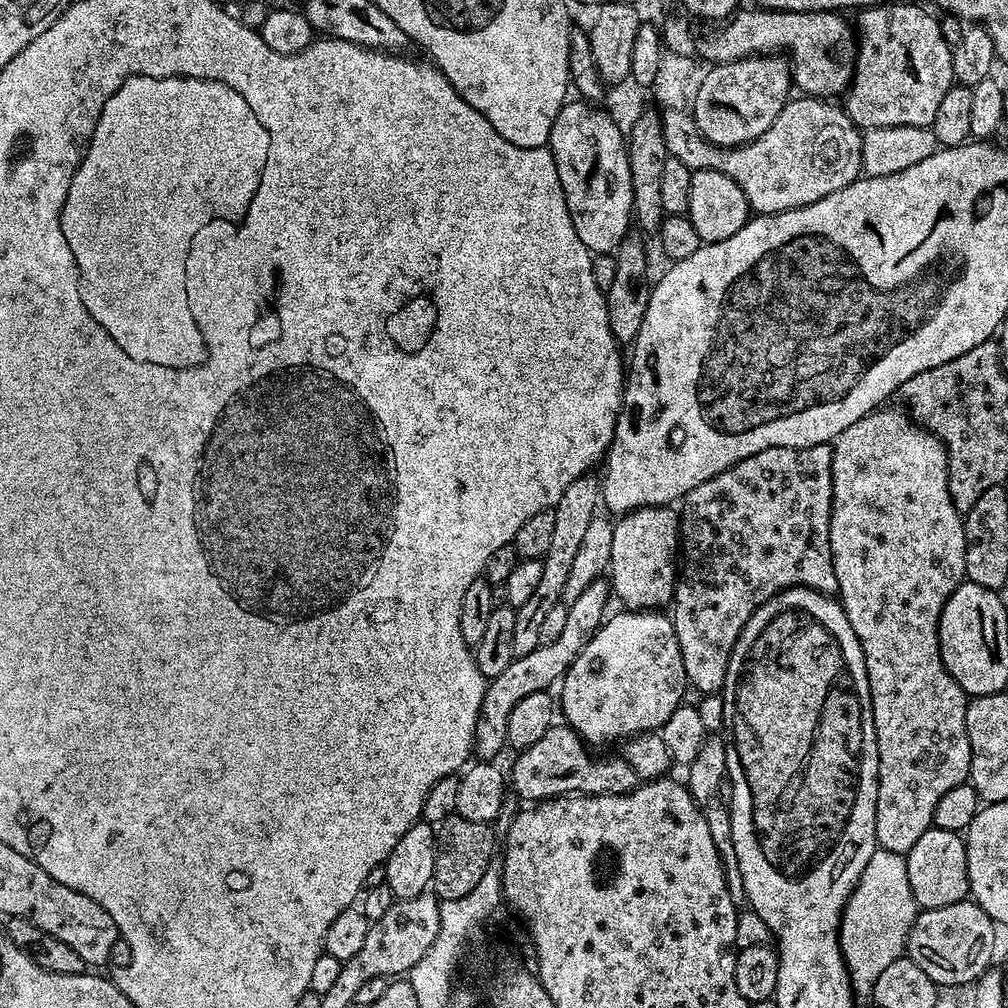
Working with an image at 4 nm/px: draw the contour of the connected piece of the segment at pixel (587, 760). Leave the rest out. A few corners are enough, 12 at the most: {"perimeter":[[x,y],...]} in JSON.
{"perimeter":[[553,723],[510,768],[521,801],[613,796],[638,787],[623,755],[592,760]]}

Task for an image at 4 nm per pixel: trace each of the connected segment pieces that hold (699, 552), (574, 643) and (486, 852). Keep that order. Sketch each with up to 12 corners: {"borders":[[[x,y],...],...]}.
{"borders":[[[831,443],[690,490],[670,615],[719,693],[783,588],[838,593]],[[607,579],[568,604],[553,644],[517,656],[488,681],[474,752],[496,758],[510,710],[551,689],[606,616]],[[447,816],[436,828],[431,891],[474,890],[498,852],[492,824]]]}

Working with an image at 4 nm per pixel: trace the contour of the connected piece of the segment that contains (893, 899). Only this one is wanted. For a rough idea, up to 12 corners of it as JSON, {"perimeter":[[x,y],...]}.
{"perimeter":[[877,847],[840,919],[857,997],[905,955],[905,853]]}

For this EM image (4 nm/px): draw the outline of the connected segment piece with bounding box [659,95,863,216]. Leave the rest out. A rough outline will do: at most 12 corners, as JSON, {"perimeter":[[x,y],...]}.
{"perimeter":[[789,99],[766,134],[720,148],[691,111],[659,119],[668,155],[734,178],[762,216],[861,179],[843,107]]}

